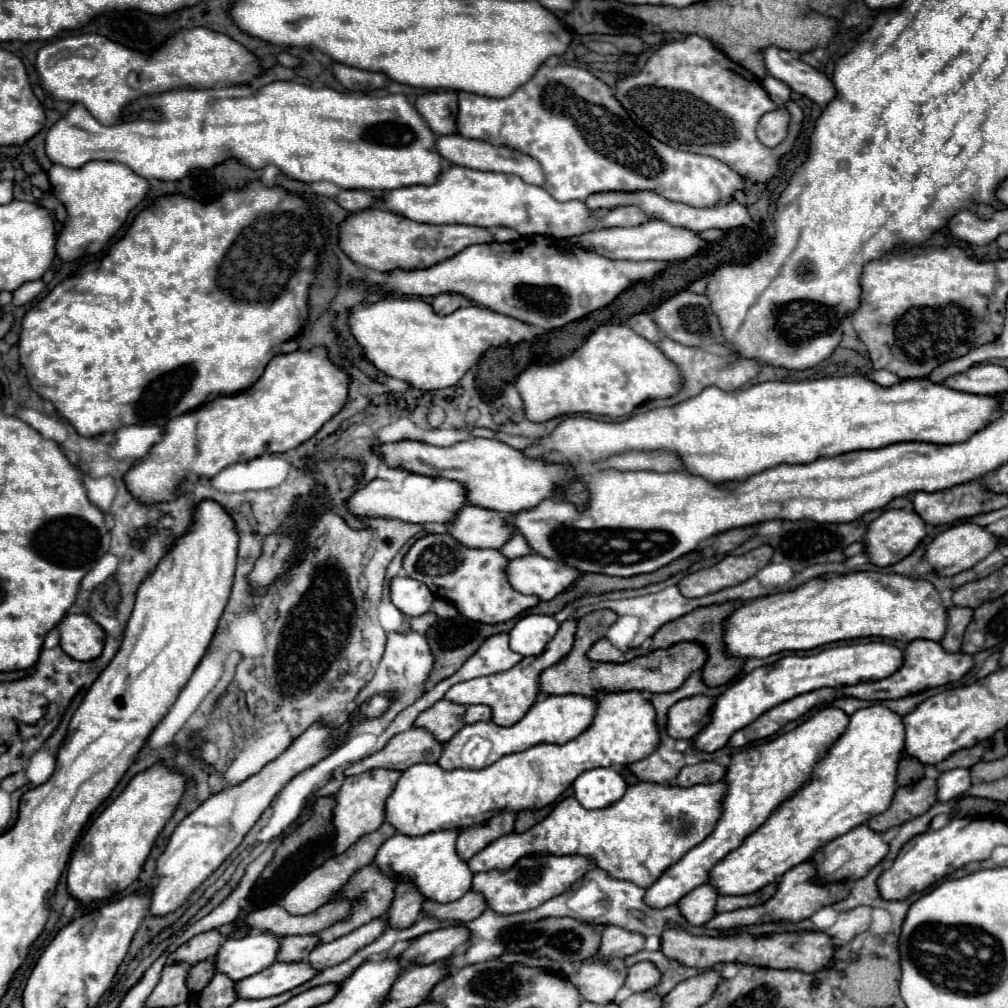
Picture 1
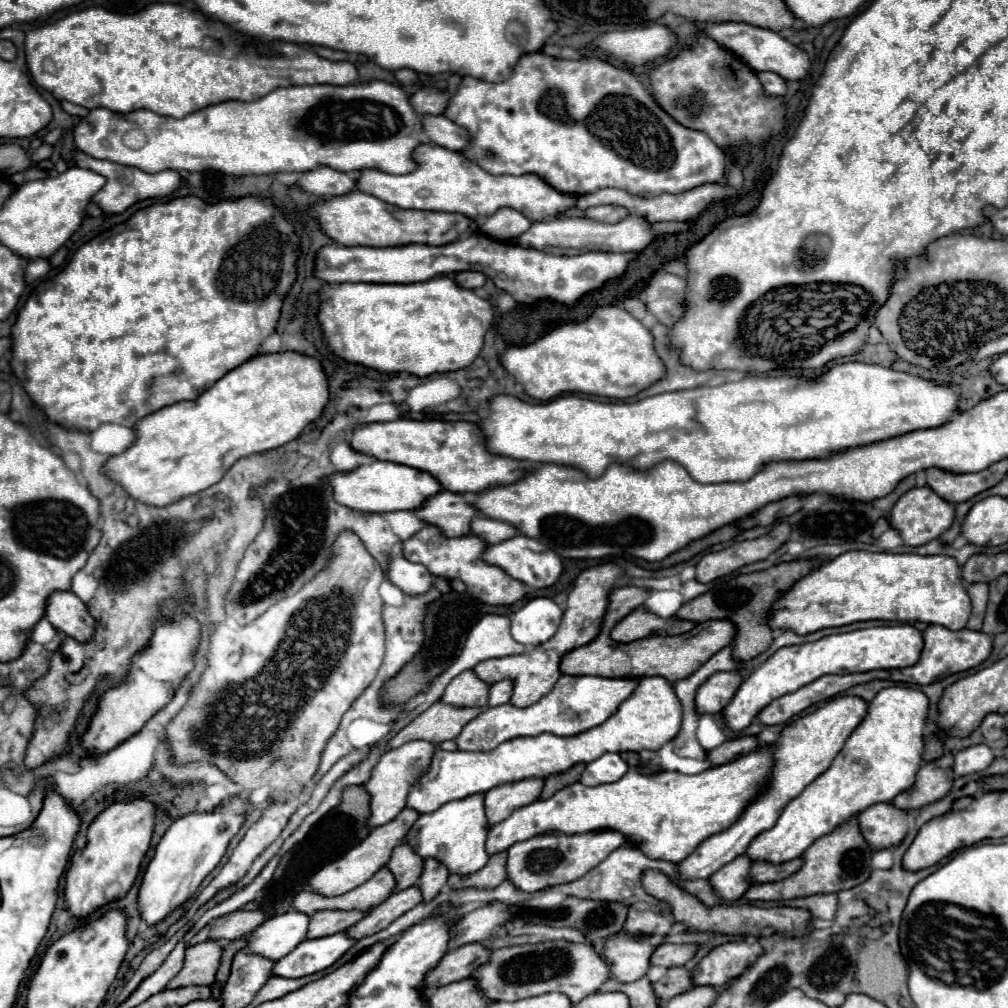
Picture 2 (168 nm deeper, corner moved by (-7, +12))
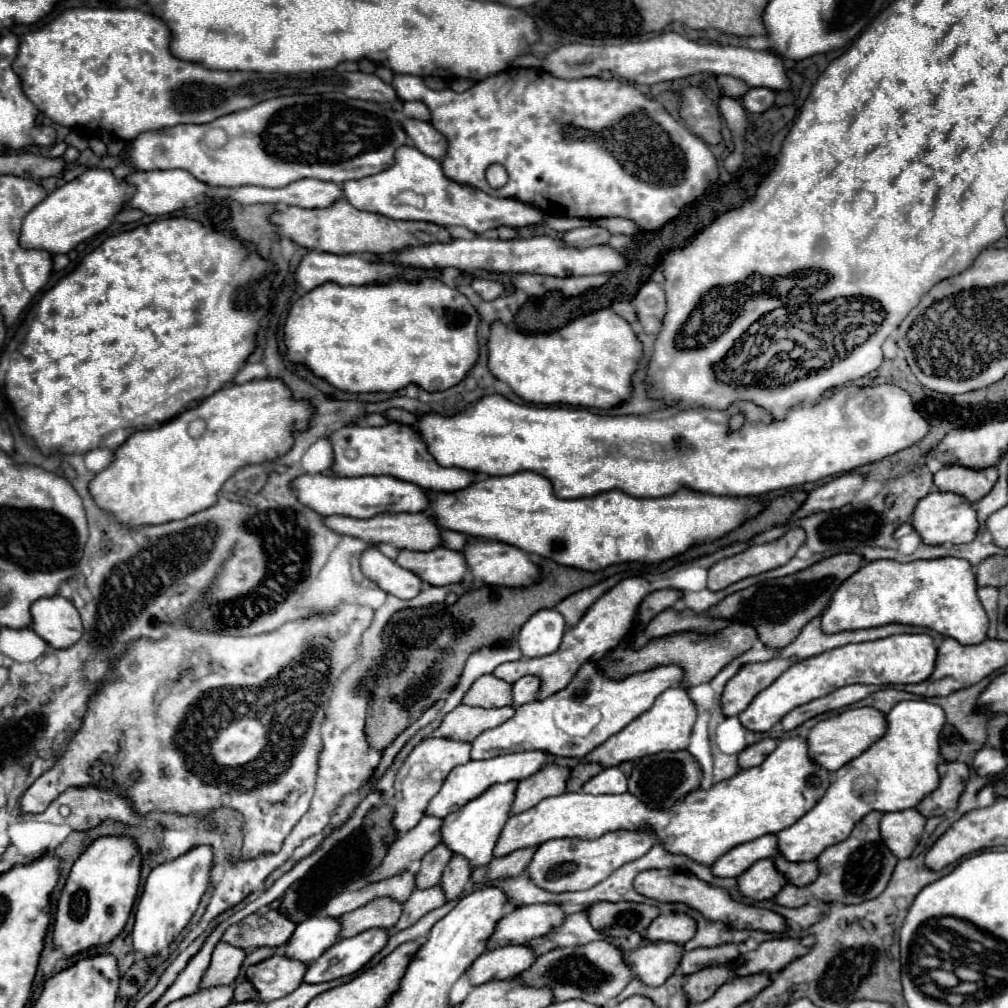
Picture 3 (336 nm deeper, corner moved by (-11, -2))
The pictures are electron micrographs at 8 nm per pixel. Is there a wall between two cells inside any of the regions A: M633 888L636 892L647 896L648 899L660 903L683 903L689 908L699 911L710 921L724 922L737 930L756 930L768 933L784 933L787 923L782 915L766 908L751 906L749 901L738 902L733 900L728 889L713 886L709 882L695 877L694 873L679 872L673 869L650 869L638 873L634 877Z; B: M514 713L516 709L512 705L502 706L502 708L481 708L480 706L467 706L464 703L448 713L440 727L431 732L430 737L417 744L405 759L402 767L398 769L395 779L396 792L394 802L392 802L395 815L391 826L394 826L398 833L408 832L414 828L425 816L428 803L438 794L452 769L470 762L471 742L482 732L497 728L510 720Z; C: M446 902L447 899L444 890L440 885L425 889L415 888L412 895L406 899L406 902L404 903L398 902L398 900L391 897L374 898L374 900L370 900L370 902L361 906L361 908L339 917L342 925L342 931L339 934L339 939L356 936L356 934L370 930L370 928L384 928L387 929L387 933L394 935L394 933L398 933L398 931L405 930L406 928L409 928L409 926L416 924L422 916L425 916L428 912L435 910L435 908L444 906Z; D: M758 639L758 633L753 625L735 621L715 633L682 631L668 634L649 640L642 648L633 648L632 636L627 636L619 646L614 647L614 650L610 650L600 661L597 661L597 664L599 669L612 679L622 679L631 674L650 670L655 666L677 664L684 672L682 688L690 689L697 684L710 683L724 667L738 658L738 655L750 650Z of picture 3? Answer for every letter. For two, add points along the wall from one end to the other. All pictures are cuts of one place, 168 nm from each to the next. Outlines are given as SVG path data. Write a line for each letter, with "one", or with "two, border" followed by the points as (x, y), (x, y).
A: one
B: two, border (430, 736), (450, 737), (470, 742)
C: two, border (403, 903), (397, 922), (387, 929)
D: one

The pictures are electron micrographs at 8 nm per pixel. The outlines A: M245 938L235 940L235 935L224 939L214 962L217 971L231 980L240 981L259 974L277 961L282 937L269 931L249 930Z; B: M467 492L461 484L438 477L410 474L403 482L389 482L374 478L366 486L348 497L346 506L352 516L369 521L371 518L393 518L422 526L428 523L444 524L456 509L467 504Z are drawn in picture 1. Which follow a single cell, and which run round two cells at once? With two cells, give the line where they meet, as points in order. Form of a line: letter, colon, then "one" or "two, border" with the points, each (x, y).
A: one
B: one

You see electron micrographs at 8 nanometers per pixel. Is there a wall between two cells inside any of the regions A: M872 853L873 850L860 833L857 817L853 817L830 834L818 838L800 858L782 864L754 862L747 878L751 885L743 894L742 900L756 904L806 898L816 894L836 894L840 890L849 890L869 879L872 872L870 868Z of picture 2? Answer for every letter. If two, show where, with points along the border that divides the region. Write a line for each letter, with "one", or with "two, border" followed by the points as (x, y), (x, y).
A: two, border (801, 857), (801, 866), (791, 875), (777, 881), (751, 885)

